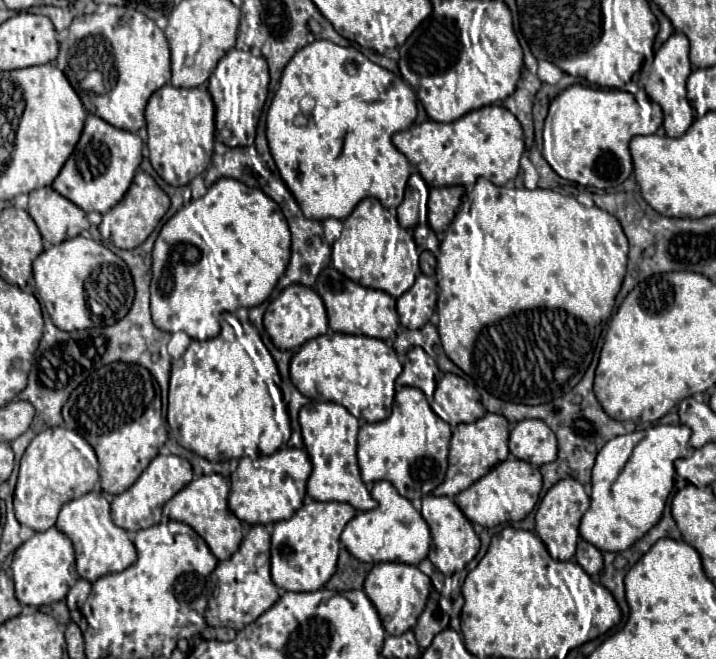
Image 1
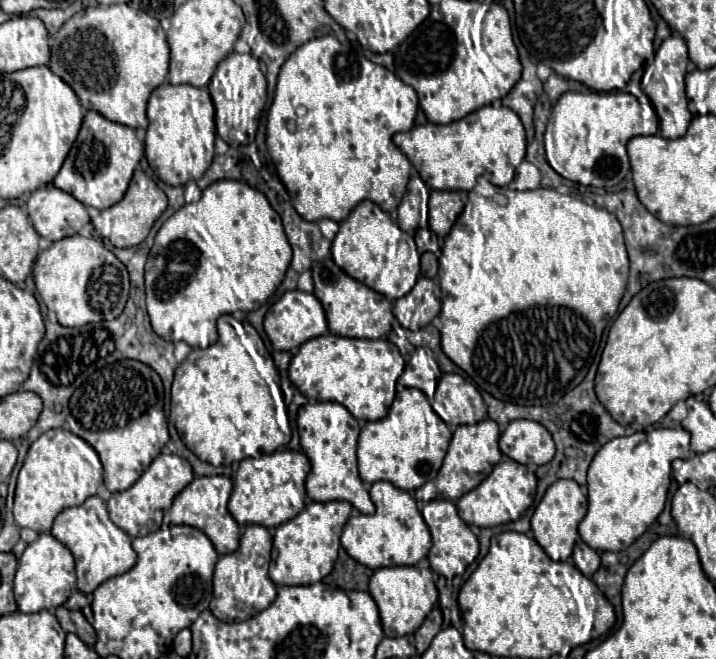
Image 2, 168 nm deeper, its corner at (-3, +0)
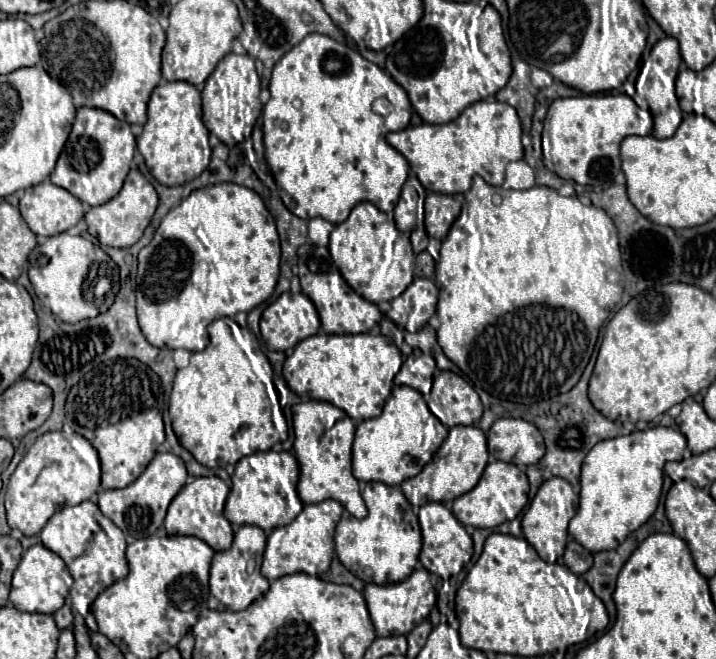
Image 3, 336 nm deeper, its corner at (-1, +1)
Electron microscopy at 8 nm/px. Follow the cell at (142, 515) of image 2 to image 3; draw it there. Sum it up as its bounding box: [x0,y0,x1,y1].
[98,453,188,539]

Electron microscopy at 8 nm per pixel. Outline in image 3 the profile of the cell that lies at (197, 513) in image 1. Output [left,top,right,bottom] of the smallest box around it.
[154,477,234,551]

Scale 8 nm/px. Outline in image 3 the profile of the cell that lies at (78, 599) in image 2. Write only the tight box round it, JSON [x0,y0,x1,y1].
[54,603,74,629]

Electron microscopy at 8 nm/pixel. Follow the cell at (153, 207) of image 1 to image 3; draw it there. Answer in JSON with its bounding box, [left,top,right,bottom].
[84,169,158,247]

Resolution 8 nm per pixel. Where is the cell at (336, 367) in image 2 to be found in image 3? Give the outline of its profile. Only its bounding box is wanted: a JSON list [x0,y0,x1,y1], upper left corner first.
[284,333,402,421]

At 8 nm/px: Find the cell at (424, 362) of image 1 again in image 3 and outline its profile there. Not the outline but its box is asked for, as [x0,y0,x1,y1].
[394,349,436,395]

